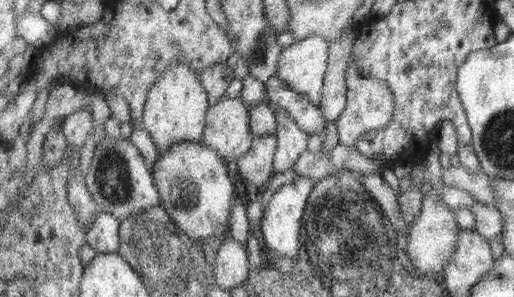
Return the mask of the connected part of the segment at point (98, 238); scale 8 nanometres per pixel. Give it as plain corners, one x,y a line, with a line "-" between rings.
99,211
88,230
88,244
98,254
119,253
121,245
121,225
115,215

